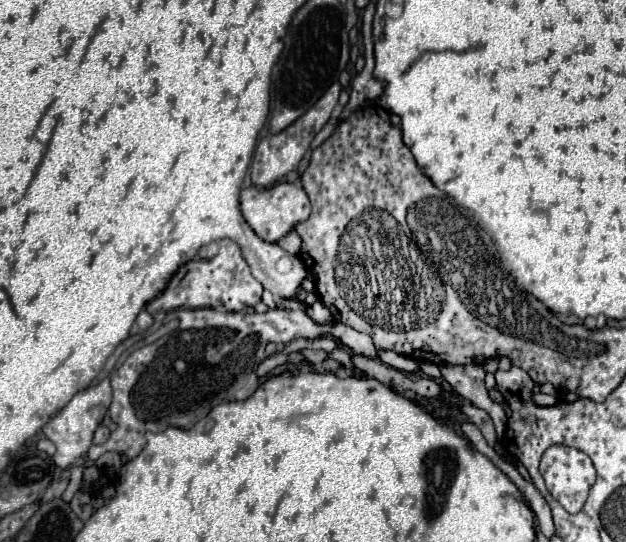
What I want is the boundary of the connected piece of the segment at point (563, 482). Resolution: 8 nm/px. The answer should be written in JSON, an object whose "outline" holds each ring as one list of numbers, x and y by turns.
{"outline":[[550,446,542,460,540,460,540,474,544,476,544,482,546,482,546,488,548,492,552,494,554,500,558,500,566,512,570,514,576,514,580,512,580,508,584,506,586,498,588,498,588,492,596,480,596,470,592,466,592,460,576,450,576,448,570,448,570,446]]}

